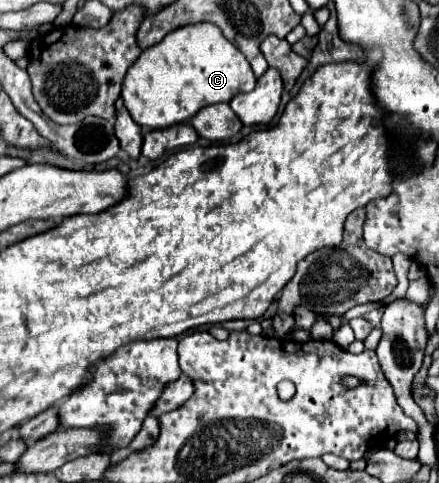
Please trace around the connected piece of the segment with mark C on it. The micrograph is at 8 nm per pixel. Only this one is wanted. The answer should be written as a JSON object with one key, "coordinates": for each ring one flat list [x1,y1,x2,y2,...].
{"coordinates":[[192,23,168,33,160,45,144,49,122,81,122,99,140,127,164,129,190,121,202,107,230,103,238,93,250,93,256,77,248,59,212,23]]}

